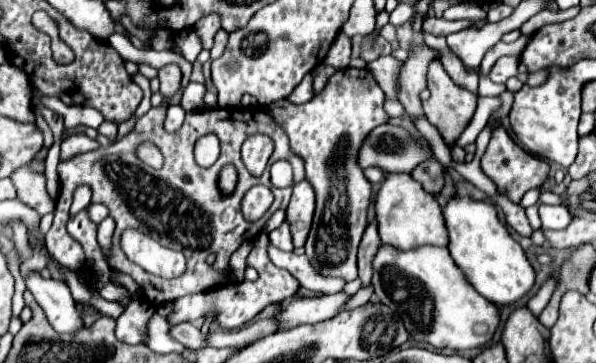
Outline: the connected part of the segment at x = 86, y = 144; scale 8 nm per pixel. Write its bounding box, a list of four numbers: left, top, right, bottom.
[60,135,100,161]

